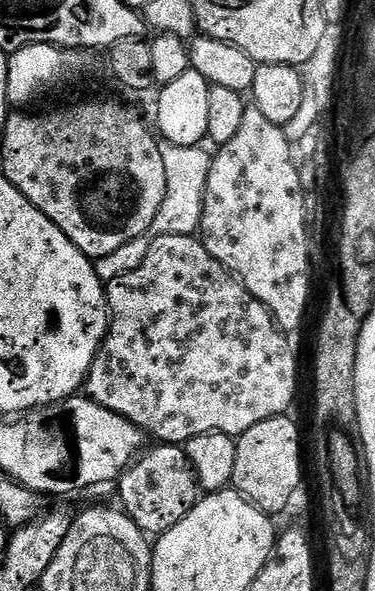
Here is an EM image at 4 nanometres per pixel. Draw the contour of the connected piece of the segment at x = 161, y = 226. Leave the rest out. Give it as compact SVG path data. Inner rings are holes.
M164 142L160 145L162 166L166 170L166 198L162 198L162 206L158 206L158 214L154 214L154 222L134 242L126 242L114 254L106 254L95 261L96 273L102 281L113 280L122 274L130 274L130 270L138 270L142 266L142 258L150 251L150 246L158 238L167 236L196 236L202 222L202 206L206 194L206 182L210 178L213 153L207 152L204 146L174 146Z

